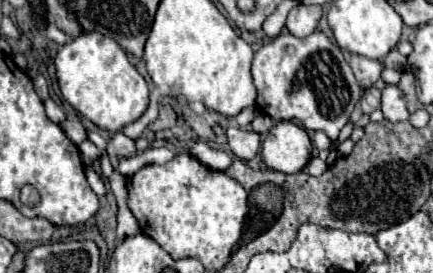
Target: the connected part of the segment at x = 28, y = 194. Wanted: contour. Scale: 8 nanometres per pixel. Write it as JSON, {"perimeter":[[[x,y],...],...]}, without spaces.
{"perimeter":[[[25,185],[25,187],[21,189],[21,203],[23,203],[23,205],[29,205],[29,207],[35,207],[35,205],[39,203],[39,193],[35,191],[35,187]]]}

